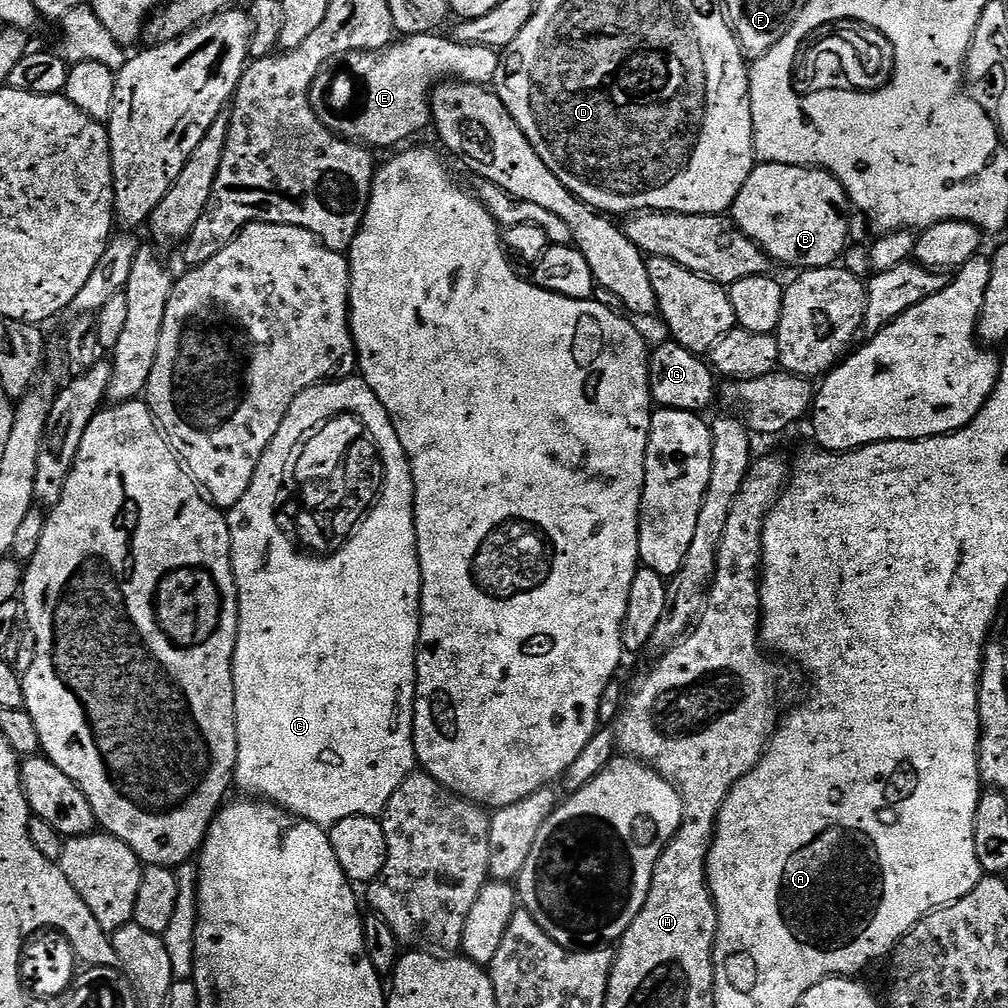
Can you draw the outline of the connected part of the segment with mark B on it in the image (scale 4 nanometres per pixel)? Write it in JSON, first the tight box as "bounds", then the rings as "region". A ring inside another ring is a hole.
{"bounds":[730,162,850,270],"region":[[[760,162],[753,167],[750,178],[746,178],[742,190],[738,190],[738,198],[730,209],[730,219],[736,223],[737,228],[742,230],[742,234],[746,234],[751,238],[777,265],[789,264],[790,267],[796,268],[795,270],[807,270],[809,268],[831,268],[839,261],[836,259],[843,254],[844,247],[848,244],[848,212],[850,213],[850,201],[846,190],[824,169],[795,168],[792,164],[766,164]]]}

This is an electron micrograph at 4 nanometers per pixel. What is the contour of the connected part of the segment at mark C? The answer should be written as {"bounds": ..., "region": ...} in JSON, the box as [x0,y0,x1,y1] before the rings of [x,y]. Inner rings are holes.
{"bounds":[227,378,424,826],"region":[[[336,378],[331,382],[316,384],[302,394],[298,394],[294,398],[294,402],[290,406],[286,418],[282,418],[282,426],[278,426],[278,434],[274,434],[270,446],[266,446],[266,450],[260,455],[258,470],[256,471],[256,477],[252,480],[250,490],[246,490],[246,494],[227,513],[227,517],[230,542],[232,543],[232,573],[236,579],[236,593],[238,594],[238,606],[240,607],[236,649],[234,650],[234,658],[232,659],[234,710],[236,711],[236,733],[238,734],[235,783],[237,785],[241,784],[248,791],[245,793],[255,794],[257,797],[271,803],[279,804],[280,807],[286,809],[292,815],[301,816],[303,820],[309,820],[321,826],[331,826],[342,822],[342,818],[350,818],[351,816],[379,817],[384,811],[386,802],[390,802],[390,794],[394,794],[394,790],[398,790],[398,786],[402,786],[404,779],[412,772],[417,771],[418,768],[416,747],[414,746],[414,738],[412,737],[412,715],[414,714],[414,706],[416,705],[416,647],[420,641],[420,595],[422,594],[424,583],[422,582],[420,559],[418,558],[418,550],[416,549],[414,482],[412,481],[410,462],[408,461],[407,454],[402,450],[402,442],[398,442],[398,434],[390,422],[387,410],[382,406],[382,402],[378,402],[378,398],[370,390],[370,386],[365,384],[363,379],[360,378]],[[273,440],[294,440],[292,442],[292,450],[290,450],[286,462],[282,462],[280,484],[278,484],[278,490],[274,490],[274,492],[272,492],[272,484],[264,484],[264,480],[272,480],[272,468],[276,468],[276,443]],[[344,540],[348,540],[348,542],[352,540],[352,544],[348,544],[348,548],[344,548],[344,552],[340,552],[340,556],[336,556],[336,560],[324,560],[324,564],[316,564],[316,560],[300,560],[300,558],[304,558],[302,556],[304,554],[304,548],[308,552],[314,552],[314,554],[326,554],[326,550],[332,552],[336,546],[342,546]]]}

